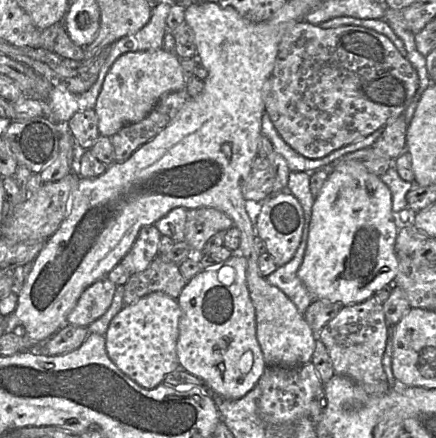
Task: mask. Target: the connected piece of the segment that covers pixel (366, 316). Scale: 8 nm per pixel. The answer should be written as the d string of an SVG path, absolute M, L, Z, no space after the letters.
M372 296L363 302L343 306L317 335L328 350L335 374L356 381L368 393L383 395L391 389L382 367L388 330L383 303Z

